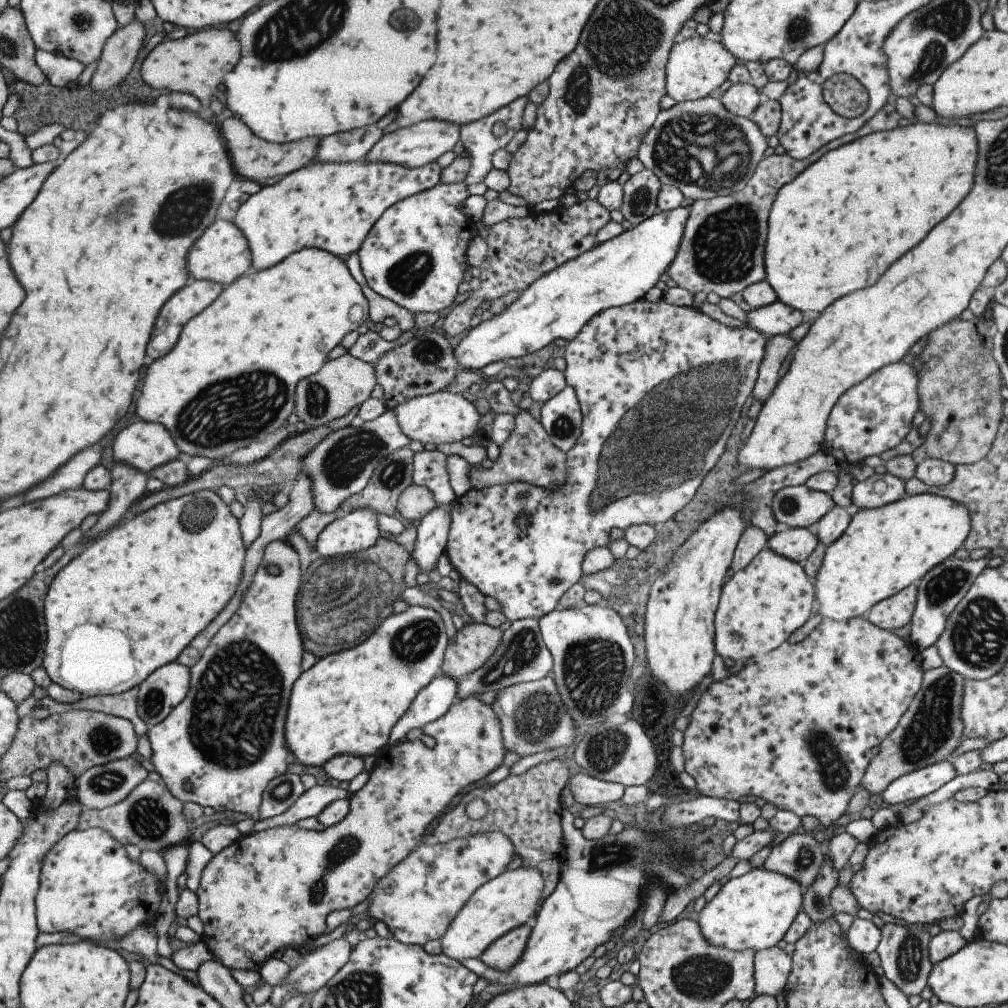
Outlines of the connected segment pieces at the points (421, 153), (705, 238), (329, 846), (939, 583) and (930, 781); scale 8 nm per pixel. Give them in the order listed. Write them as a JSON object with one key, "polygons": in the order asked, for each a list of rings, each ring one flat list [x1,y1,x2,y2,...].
{"polygons":[[[433,118,433,120,423,120,411,126,382,134,364,158,367,158,369,162,391,162,409,168,420,167,435,161,441,154,451,150,457,140,459,140,459,134,455,124]],[[885,104,855,132,827,142,811,156,801,160,795,160,785,154,765,156,756,164,751,178,741,190,707,200,694,200,687,206,688,216,677,254,665,270,669,278,676,286,687,290,692,295,696,292,703,292,703,294,713,292,719,298,726,299,732,294,741,292,750,284,763,281,767,220,777,191,828,150,871,133,893,130,899,124,899,118,901,116,893,108,893,104]],[[472,695,462,700,455,700,449,706,446,714,443,714,438,720,423,726,421,731,423,736,429,736,435,744,429,748,429,746,425,746,423,740,415,740,414,742,405,740,393,747,385,746,384,749,378,751,375,754,375,766,368,772,367,783,348,799,350,812,338,824,320,828,319,830,303,830,303,828,298,828,296,825,290,825,272,827,271,829,256,831,255,833,251,832,248,835,241,836,236,842,232,842,217,854,212,855,211,860,203,867,203,872,201,872,198,886,194,890,194,893,198,900,196,915,202,924,203,936,201,938,205,946,209,948,209,952,211,952,215,961,230,971,239,968,239,970,255,970,255,972,259,972,262,964,271,958,277,950,281,950,281,948,285,950,288,947,292,949,301,948,309,940,313,940,319,934,323,934,325,928,327,928,325,926,325,916,329,912,348,909,368,899,378,881,384,878,396,865,399,865,399,862,402,862,417,844,419,845,419,840,421,840,425,828,431,824,433,818,437,818,441,814,441,810,451,802,451,798,459,794,465,786,469,786,469,784,473,784,473,782,484,778,501,765,505,750,502,744,499,722,490,706,481,703,477,695]],[[951,556,938,566,931,568,916,583,916,604,912,613,911,632,909,640,913,646,921,652,927,647,933,645,941,632,944,630,949,614,955,609,957,602,965,597,970,585,976,580,976,577,984,570,987,564,985,557,979,560,957,560]],[[950,759,915,770,891,782,881,794,883,802,889,806,918,800,933,793,943,784,956,777]]]}

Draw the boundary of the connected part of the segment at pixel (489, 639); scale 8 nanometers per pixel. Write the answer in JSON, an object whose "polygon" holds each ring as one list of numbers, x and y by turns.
{"polygon":[[465,622,461,630,457,630,451,639,447,640,447,647,441,662,439,674,445,674,453,680,478,670,499,645,502,632,499,628,491,628,484,623]]}

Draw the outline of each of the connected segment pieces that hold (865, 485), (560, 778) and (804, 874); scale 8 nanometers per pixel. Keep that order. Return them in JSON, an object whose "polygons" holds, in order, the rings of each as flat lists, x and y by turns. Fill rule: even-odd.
{"polygons":[[[873,473,852,486,851,508,875,509,899,500,904,493,904,481,889,473]],[[551,760,550,762,541,762,532,768,529,768,524,774,520,776,507,776,501,782,490,785,489,788,476,788,471,792,465,792,459,800,459,804,455,808,451,808,447,814,443,814,443,818,437,822,437,826,433,828,431,841,436,843,447,843,454,839,463,839,477,834,491,833,496,831,508,838,513,848,513,856,521,859,524,868,531,868,537,870,542,879,541,898,539,898,539,906,543,900,553,892,555,886,558,884,560,869,562,868,565,859,564,844,562,843,562,829,561,829,561,814,563,808,560,806,560,793,564,790,569,772,566,764,561,760],[480,799,487,804,487,814,482,820,469,820,465,816,465,804]],[[791,834,783,840,778,839,777,843,770,847,769,855,765,858,761,868,768,872,781,874,797,882,802,892,809,889,821,871,826,856,826,846,823,843,815,842,811,835]]]}

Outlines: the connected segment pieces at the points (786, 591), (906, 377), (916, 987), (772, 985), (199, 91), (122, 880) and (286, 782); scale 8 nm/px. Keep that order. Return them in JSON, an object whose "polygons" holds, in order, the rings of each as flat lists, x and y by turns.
{"polygons":[[[762,549,751,563,742,570,731,573,722,585,717,609,714,613,714,650,721,659,744,662,748,658,759,659,777,649,811,616,814,600,813,581,803,573,799,563,782,558,770,549]],[[902,361,882,366,839,395,826,420,821,449,838,455,849,464,862,462,867,456,878,456,905,439,917,410,915,370]],[[893,918,884,919,880,932,880,942,874,952,880,959,883,977,897,986,905,998,918,995,925,988,926,977,932,968,932,963,928,958,929,932,921,924,903,923]],[[777,946,754,952,753,979,756,995,775,996,784,988,792,968,790,956]],[[207,28,189,32,180,39,165,40,157,44,143,60,140,70,143,80,153,88,189,92,203,108,209,106,213,88,221,82,223,74,235,66,239,58,239,44,228,29]],[[73,829,59,838,43,856,39,888,34,900,37,930,43,934,60,932,77,934,79,938,87,938,91,942,97,942,101,947,116,951,117,940,129,934,131,930,141,926,151,929,161,900,162,893,159,888,164,882,165,880,159,880,155,874,143,868,138,861,131,862,125,854,124,845,111,838,105,830]],[[281,774,273,778,263,790,258,820,269,819,289,809,304,792,300,776]]]}

